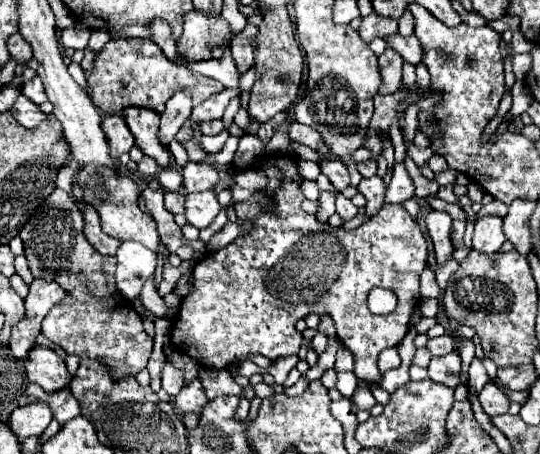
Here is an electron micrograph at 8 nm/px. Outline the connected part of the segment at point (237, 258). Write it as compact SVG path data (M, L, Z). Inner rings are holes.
M278 157L274 161L258 161L256 167L260 167L268 177L266 189L256 191L250 199L234 205L240 221L250 219L252 229L194 265L194 287L192 293L182 299L176 323L172 327L172 345L178 349L186 349L186 355L194 357L202 367L214 369L226 369L242 361L250 353L260 353L270 361L276 361L282 355L298 355L300 333L294 333L294 325L298 319L304 319L310 313L320 317L330 315L338 339L354 355L354 375L358 379L358 387L378 385L382 379L382 373L376 365L378 355L388 347L396 347L404 339L404 335L408 333L412 309L416 307L416 301L420 301L418 279L420 271L426 267L428 247L418 223L404 211L402 205L392 203L384 205L378 215L370 217L358 229L346 231L332 227L302 211L302 177L298 173L298 165L292 159ZM267 198L275 207L260 205L260 201ZM372 287L394 291L394 295L398 297L398 305L392 313L370 313L366 299Z

